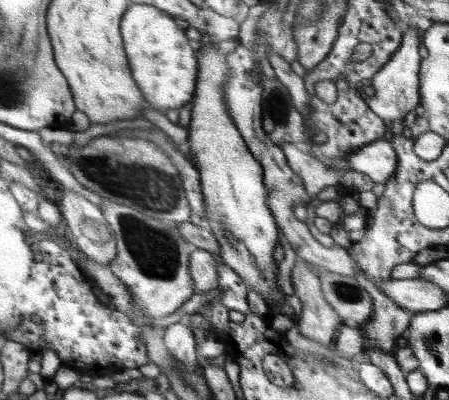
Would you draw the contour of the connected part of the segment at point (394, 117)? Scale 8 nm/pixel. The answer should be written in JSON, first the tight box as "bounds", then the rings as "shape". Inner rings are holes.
{"bounds":[369,27,423,136],"shape":[[[417,27],[406,29],[404,41],[401,48],[389,59],[389,62],[369,83],[375,89],[375,95],[369,97],[369,107],[372,111],[391,124],[391,136],[406,133],[405,122],[406,114],[414,110],[419,105],[420,99],[420,63],[423,61],[419,55],[419,43],[422,40],[422,32]]]}

